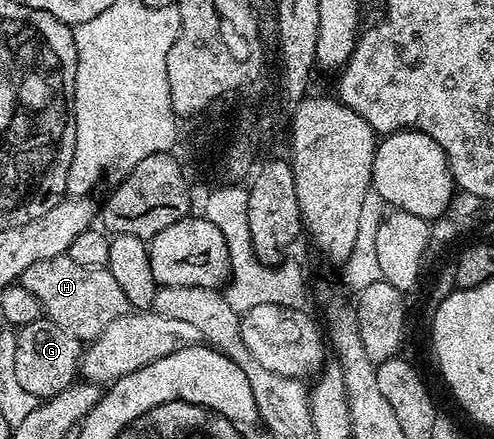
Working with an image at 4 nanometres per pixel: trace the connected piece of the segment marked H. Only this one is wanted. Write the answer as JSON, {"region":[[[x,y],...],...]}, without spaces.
{"region":[[[67,254],[30,264],[30,268],[20,274],[18,284],[26,288],[26,292],[38,296],[38,304],[46,317],[58,324],[58,328],[66,328],[66,332],[81,344],[90,343],[111,321],[130,310],[126,293],[122,292],[121,285],[114,280],[109,269],[82,268],[82,264],[74,264]]]}

